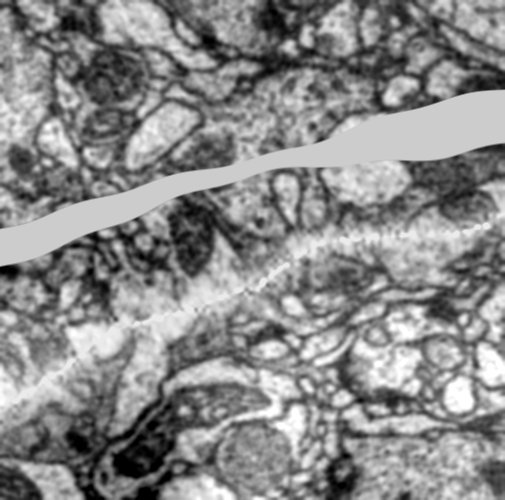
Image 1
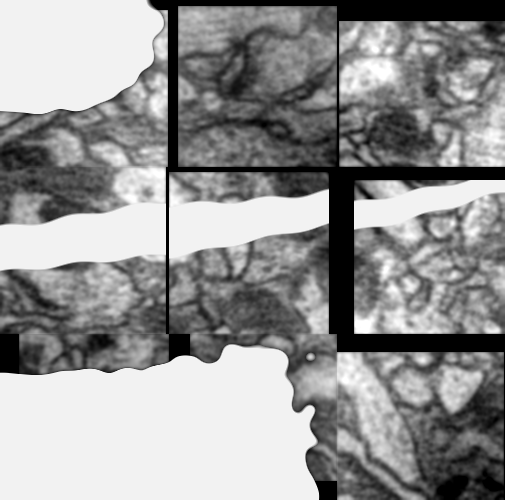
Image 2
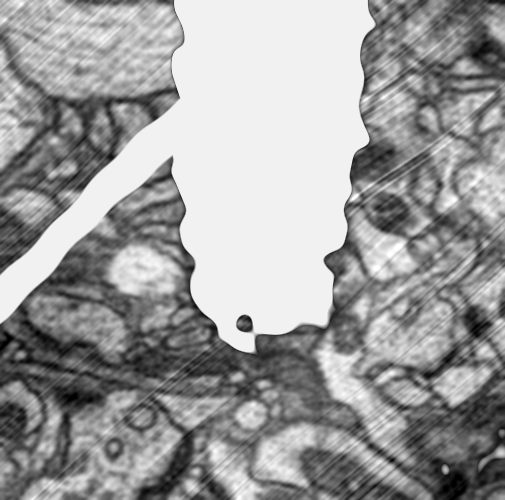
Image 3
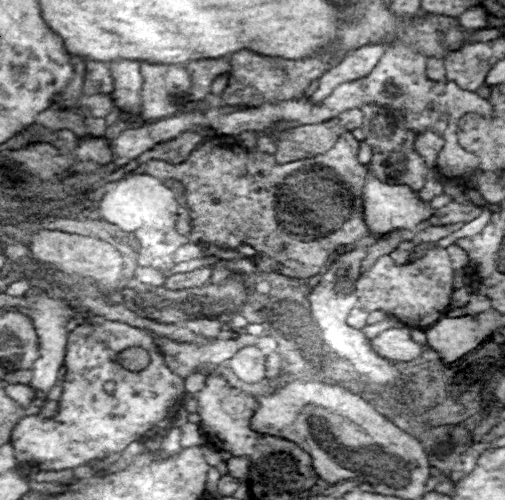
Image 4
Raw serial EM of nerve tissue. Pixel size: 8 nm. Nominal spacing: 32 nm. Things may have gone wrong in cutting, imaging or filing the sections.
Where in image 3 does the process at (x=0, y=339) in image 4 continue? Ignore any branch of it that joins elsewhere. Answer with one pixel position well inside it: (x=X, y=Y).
(x=15, y=412)

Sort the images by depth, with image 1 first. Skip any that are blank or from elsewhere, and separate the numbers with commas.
1, 2, 3, 4

